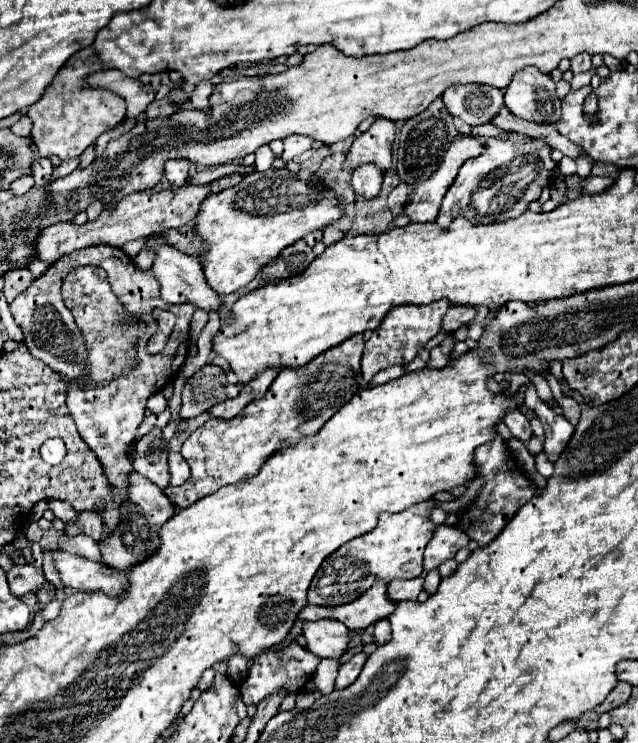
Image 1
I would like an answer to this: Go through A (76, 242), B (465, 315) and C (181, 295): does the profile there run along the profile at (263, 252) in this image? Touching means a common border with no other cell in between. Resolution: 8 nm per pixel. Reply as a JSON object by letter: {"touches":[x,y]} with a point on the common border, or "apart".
{"A":{"touches":[200,206]},"B":"apart","C":{"touches":[206,279]}}

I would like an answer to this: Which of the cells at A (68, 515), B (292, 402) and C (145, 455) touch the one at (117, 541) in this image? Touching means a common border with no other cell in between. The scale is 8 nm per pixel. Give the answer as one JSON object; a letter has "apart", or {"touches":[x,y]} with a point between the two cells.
{"A":"apart","B":{"touches":[169,500]},"C":{"touches":[149,480]}}

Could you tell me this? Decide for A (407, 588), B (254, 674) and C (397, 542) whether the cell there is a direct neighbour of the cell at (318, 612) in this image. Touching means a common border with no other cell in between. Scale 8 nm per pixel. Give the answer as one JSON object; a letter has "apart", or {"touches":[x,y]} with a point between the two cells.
{"A":{"touches":[387,595]},"B":{"touches":[285,647]},"C":{"touches":[351,601]}}

